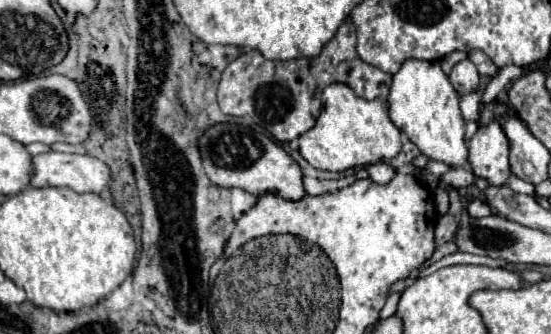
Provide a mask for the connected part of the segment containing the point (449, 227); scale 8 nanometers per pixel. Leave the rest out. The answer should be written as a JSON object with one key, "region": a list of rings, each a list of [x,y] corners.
{"region":[[[449,187],[449,199],[451,199],[451,207],[449,207],[449,213],[443,215],[439,221],[437,221],[437,227],[435,227],[435,243],[437,245],[443,245],[447,241],[453,241],[455,239],[455,231],[459,227],[459,213],[457,213],[457,203],[459,201],[459,193],[455,187]]]}

